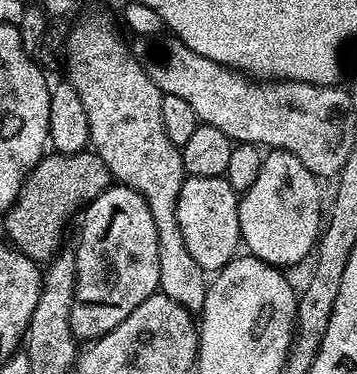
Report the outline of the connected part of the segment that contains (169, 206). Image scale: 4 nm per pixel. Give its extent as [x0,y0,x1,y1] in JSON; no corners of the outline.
[63,16,207,313]

